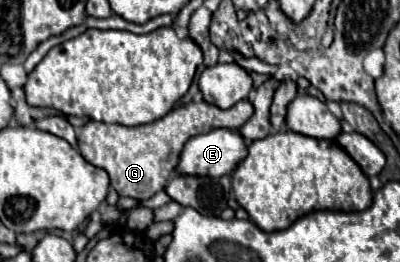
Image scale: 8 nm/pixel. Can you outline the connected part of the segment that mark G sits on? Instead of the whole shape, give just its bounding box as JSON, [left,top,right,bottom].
[77,99,253,199]

